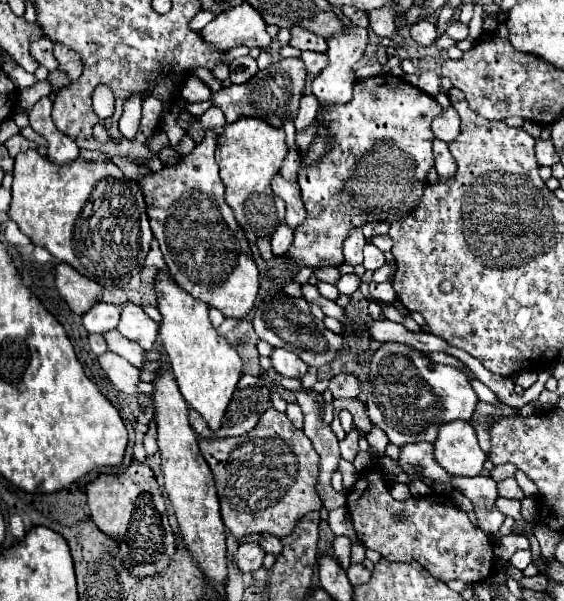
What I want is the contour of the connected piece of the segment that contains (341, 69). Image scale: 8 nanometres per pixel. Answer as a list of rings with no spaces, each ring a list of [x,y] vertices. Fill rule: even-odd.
[[[346,26],[344,32],[336,34],[336,36],[330,36],[326,44],[328,44],[328,52],[326,54],[330,58],[330,64],[312,82],[312,92],[316,94],[316,98],[318,98],[320,104],[344,104],[344,102],[350,102],[350,98],[352,98],[352,86],[356,82],[354,64],[366,52],[368,30],[362,28],[362,26]]]

